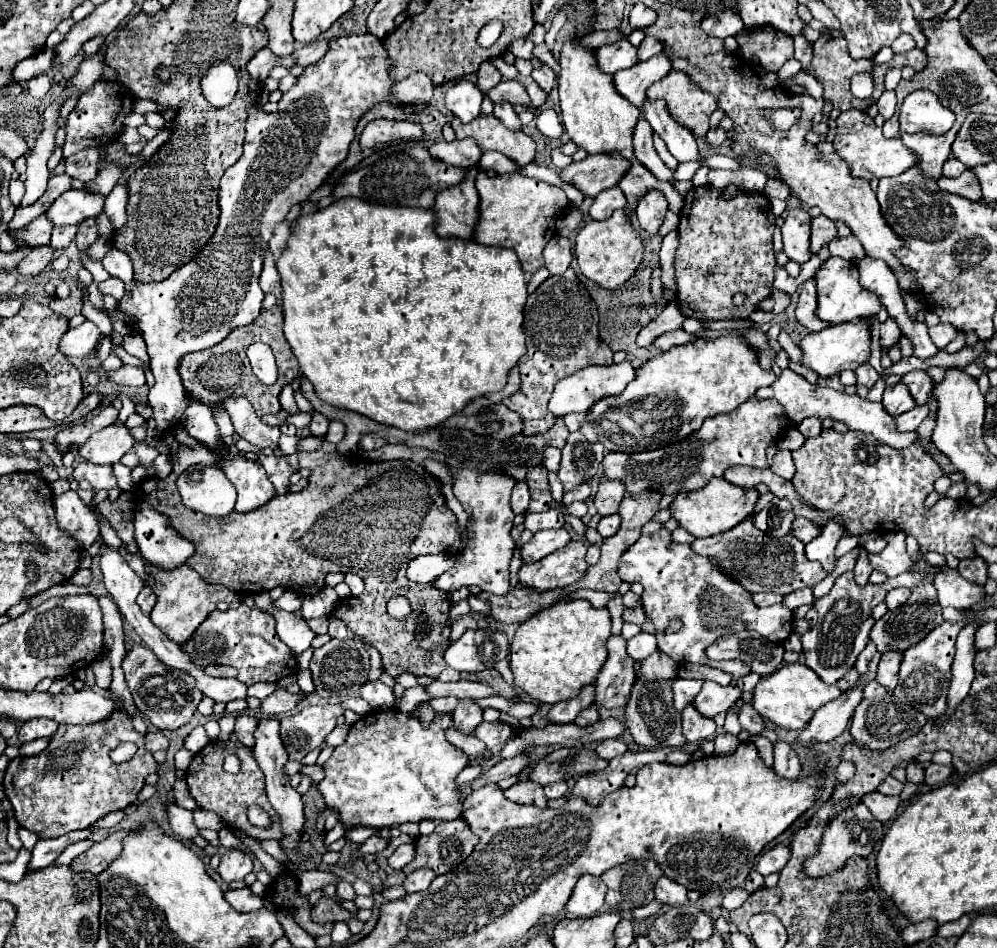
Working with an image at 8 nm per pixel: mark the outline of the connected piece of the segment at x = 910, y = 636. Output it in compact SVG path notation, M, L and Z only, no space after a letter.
M917 553L917 557L913 559L913 565L909 569L911 573L925 573L927 577L915 585L911 589L911 597L905 605L901 605L899 609L895 611L887 611L879 621L875 621L873 629L871 629L871 641L875 641L877 645L877 651L879 653L885 653L887 649L899 649L899 651L905 651L909 649L915 641L921 641L923 637L927 637L927 633L931 629L935 629L935 625L939 625L939 621L943 621L941 617L941 605L937 603L937 589L933 585L933 567L925 561L925 555L923 553Z

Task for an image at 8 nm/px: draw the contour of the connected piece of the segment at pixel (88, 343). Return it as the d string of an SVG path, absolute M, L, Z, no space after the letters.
M85 321L75 329L69 329L61 339L61 351L67 357L87 357L99 343L101 331L95 323Z

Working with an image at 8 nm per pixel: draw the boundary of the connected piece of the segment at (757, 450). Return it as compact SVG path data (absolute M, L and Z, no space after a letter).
M751 397L731 413L715 415L703 423L699 433L669 445L667 449L643 451L643 453L607 453L603 459L603 473L607 477L619 477L627 483L629 493L639 493L643 489L659 489L663 495L697 491L707 485L713 477L723 477L725 469L731 465L749 465L757 469L768 468L766 449L775 445L781 435L781 427L787 425L783 417L783 407L775 401L759 401Z

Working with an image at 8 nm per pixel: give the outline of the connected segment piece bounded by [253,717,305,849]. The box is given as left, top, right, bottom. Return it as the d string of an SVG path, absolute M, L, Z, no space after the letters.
M269 717L269 719L261 719L259 721L257 731L255 731L255 747L253 747L253 753L255 753L255 759L257 759L259 767L261 767L261 771L265 773L267 799L269 799L269 803L273 805L273 809L279 813L279 817L283 821L285 839L281 843L287 849L295 849L297 847L297 841L301 839L301 829L303 829L305 817L303 817L303 801L301 801L301 795L291 787L291 783L289 783L291 779L285 773L285 765L287 765L289 757L287 757L287 751L283 747L283 741L279 737L279 719Z

